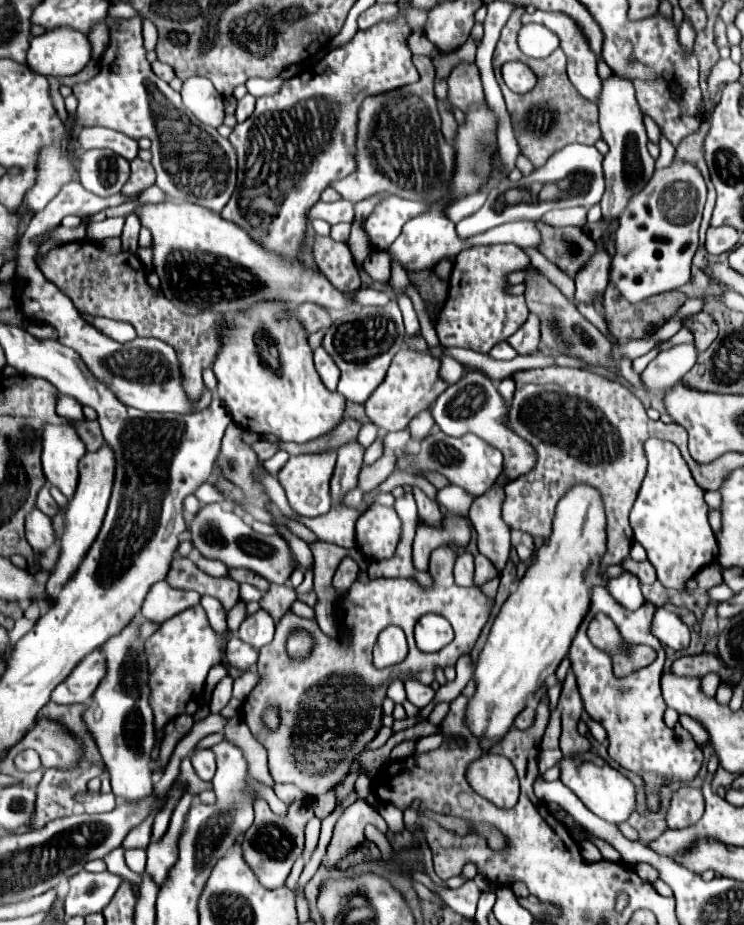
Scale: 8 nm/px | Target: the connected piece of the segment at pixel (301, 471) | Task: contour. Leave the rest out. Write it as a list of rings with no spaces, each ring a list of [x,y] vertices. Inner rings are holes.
[[[328,451],[322,455],[296,455],[290,457],[284,469],[280,471],[278,479],[282,487],[286,489],[290,505],[296,509],[302,517],[320,517],[326,515],[332,507],[330,503],[330,475],[334,471],[336,463],[336,451]]]

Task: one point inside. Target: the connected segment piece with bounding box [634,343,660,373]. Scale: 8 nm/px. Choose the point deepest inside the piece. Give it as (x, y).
(640, 364)

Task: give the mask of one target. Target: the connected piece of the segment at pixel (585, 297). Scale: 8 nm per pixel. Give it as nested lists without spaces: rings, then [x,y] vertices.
[[[598,245],[598,253],[576,275],[576,297],[580,301],[592,303],[598,293],[604,293],[608,285],[608,269],[610,269],[610,257]]]

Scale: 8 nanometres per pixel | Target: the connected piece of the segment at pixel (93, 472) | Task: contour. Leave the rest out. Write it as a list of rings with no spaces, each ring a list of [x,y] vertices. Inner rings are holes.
[[[104,443],[98,451],[94,451],[94,453],[88,451],[82,457],[80,483],[78,483],[74,499],[68,503],[66,533],[60,537],[60,557],[58,557],[56,567],[54,567],[54,571],[52,571],[50,579],[48,579],[48,585],[46,585],[46,593],[48,593],[50,599],[54,599],[58,595],[62,585],[72,577],[72,573],[82,563],[86,551],[94,543],[94,539],[96,539],[96,535],[98,535],[98,531],[102,527],[102,519],[106,515],[112,483],[114,483],[114,451],[110,451],[110,447],[106,447],[106,443]]]

